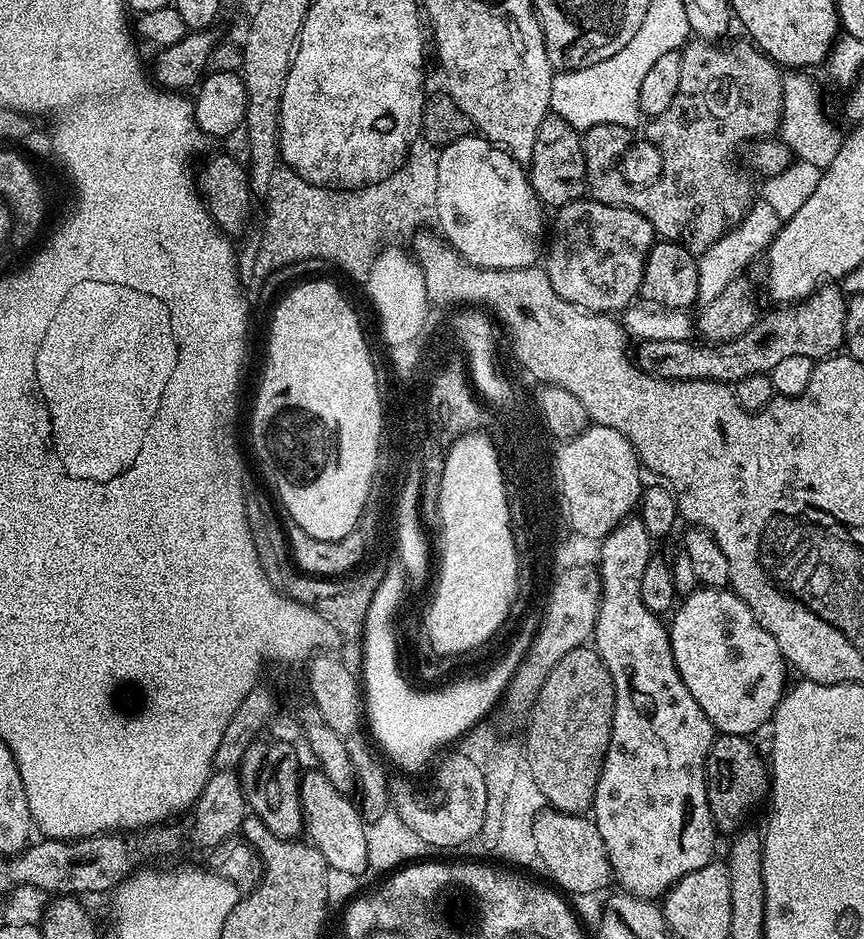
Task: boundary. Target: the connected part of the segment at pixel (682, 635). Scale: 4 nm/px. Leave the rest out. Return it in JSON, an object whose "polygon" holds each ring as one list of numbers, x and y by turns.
{"polygon":[[700,586,679,601,670,619,676,669,682,682,686,682,686,690,694,694,694,702,698,702,706,718,710,718,713,729,725,736,751,737,752,732,758,731,763,724,765,727,775,716,778,702,784,696,789,683,789,669,786,667,784,655,778,650,778,642,774,642,774,638,770,638,770,634,762,630,743,598,731,590]]}

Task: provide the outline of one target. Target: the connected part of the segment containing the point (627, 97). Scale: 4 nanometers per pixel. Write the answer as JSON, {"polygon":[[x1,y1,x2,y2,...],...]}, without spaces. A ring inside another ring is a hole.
{"polygon":[[626,42,626,46,618,50,618,54,610,54,610,58,594,66,573,68,571,72,553,75,550,90,551,111,566,122,570,122,570,126,574,126,577,130,587,130,603,124,621,124,635,129,642,120,638,106,638,90,646,74,632,72,632,68,628,68,628,60,632,60,631,42]]}

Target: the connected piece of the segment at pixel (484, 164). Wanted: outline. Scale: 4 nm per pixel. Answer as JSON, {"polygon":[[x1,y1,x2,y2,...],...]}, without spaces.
{"polygon":[[469,134,452,143,445,145,439,152,440,156,435,159,437,166,437,186,435,198,436,224,439,224,441,235,445,241,453,248,453,251,459,253,461,257,476,268,484,269,520,269,533,267,541,257,544,243,546,240,546,227,544,228,544,205,536,196,532,184,528,180,527,171,523,165,517,163,507,151,497,148,495,144,490,143,487,139,479,134]]}

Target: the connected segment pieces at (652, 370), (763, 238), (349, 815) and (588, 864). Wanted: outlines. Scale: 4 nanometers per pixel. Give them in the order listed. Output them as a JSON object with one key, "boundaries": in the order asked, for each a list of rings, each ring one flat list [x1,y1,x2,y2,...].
{"boundaries":[[[825,286,812,292,805,300,797,300,795,304,777,307,777,312,768,312,757,319,750,330,743,332,737,340,726,340,723,344,705,346,703,343,687,340,641,340,634,348,634,363,643,372,657,376,663,380,719,380,721,384,735,385,738,380,748,376,770,374,778,362,795,356,805,356,819,362,844,348,844,331,846,330,846,296,839,287]],[[761,198,755,199,747,214,743,216,742,222,699,255,697,303,703,306,716,301,726,286,737,279,743,273,741,271,759,253,761,255,767,251,782,224,783,221,768,202]],[[313,770,313,772,305,771,300,778,300,805,304,811,303,831,308,832,307,839,322,854,322,858,326,858,329,869,333,873,345,872,348,876,360,876,363,872,369,871,367,860,367,850,365,835,363,834,363,822,360,819,360,810,355,803,348,801,349,797,345,793,340,792,330,782,330,778,325,772]],[[541,810,533,822,534,844,537,846,539,863,552,875,551,883,561,893,573,892,576,896,588,896,600,892,613,883,612,867,598,834,595,820,584,814]]]}

